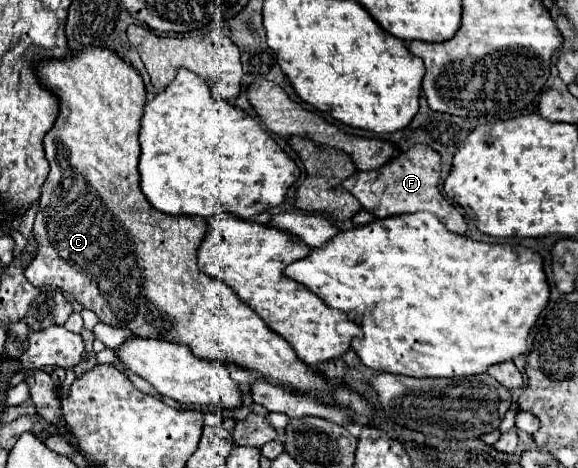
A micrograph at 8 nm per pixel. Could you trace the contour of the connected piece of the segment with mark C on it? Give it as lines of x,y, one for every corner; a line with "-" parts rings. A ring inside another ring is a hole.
86,47
84,51
68,57
68,59
54,59
54,61
44,61
38,67
40,73
40,81
44,81
44,85
48,85
48,89
52,89
58,97
60,97
60,117
56,119
56,125
52,127
50,133
46,133
44,137
44,151
46,151
46,159
50,163
50,175
46,179
46,183
42,185
42,197
38,203
38,213
36,213
36,221
34,221
34,233
38,235
40,241
40,249
36,251
34,261
28,265
26,269
26,277
32,281
32,285
36,287
58,287
62,291
68,291
84,309
94,311
102,323
112,325
112,327
124,327
130,329
134,335
138,337
150,337
150,339
162,339
162,341
172,341
172,343
182,343
186,347
192,349
192,353
200,359
206,361
226,361
226,363
234,363
244,371
256,371
262,379
266,381
274,381
278,385
284,385
292,391
298,393
308,393
320,399
326,399
330,395
332,403
340,403
344,409
348,409
354,415
364,415
368,419
374,417
374,405
366,401
366,397
362,397
360,393
352,391
346,385
334,385
330,383
322,373
314,371
312,367
304,365
304,361
300,361
294,353
294,349
280,339
276,333
272,333
272,329
268,329
268,325
264,323
262,317
258,317
248,305
244,305
244,301
240,301
240,297
236,297
236,293
220,279
208,277
206,273
198,271
198,247
204,241
206,233
208,233
208,221
202,217
186,217
186,215
166,215
156,211
148,199
144,197
144,193
140,191
140,171
138,171
138,163
140,163
140,143
138,143
138,135
140,135
140,117
144,115
144,105
146,105
146,87
142,77
128,65
124,63
116,53
108,51
108,49
98,49
98,47

